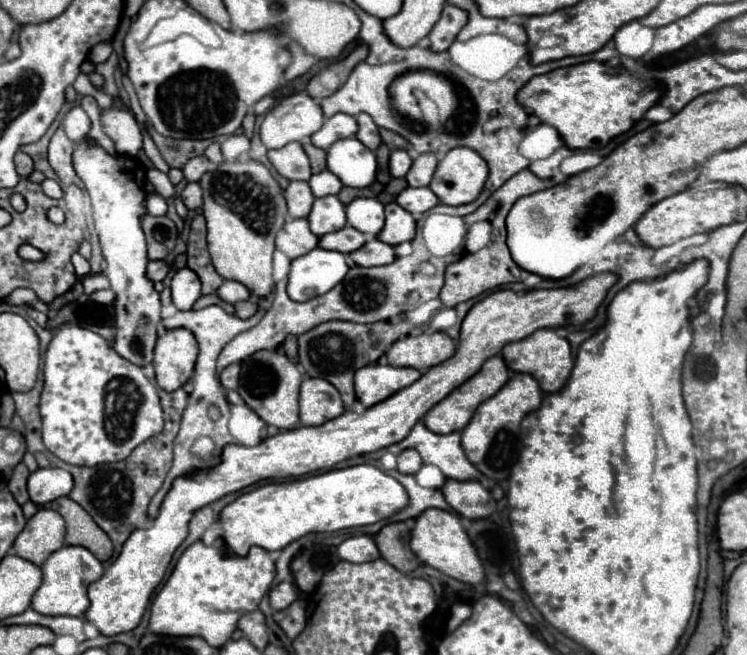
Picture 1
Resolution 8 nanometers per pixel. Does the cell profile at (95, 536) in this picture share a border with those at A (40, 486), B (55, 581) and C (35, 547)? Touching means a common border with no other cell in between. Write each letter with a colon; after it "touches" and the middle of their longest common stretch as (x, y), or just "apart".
A: touches (56, 499)
B: touches (86, 549)
C: touches (62, 519)

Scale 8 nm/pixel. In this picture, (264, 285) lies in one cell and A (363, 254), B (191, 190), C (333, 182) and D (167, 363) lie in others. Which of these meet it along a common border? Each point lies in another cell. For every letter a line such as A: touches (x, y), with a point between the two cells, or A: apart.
A: apart
B: touches (201, 195)
C: apart
D: apart

